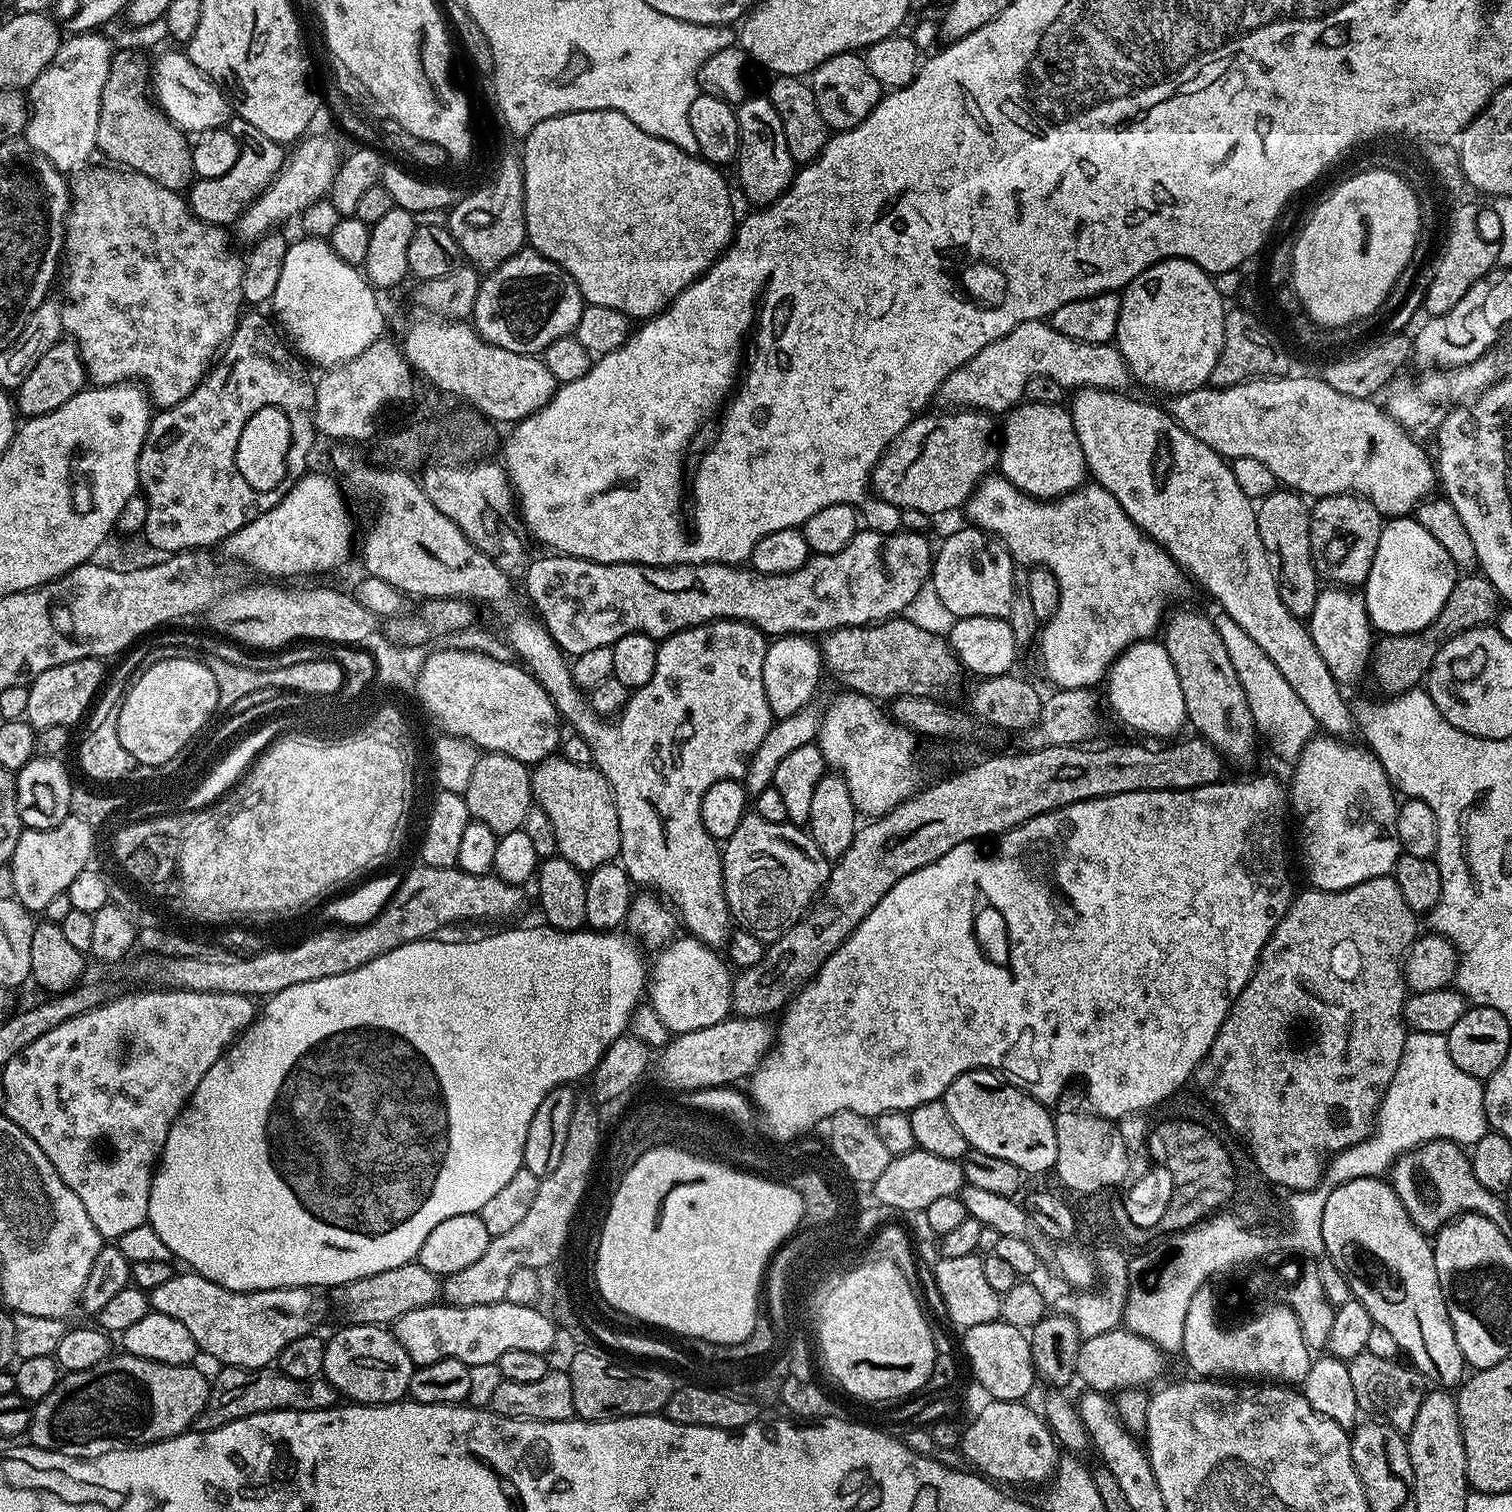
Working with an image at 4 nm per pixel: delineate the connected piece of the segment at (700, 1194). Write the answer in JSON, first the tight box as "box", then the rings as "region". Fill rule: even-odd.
{"box":[596,1146,804,1344],"region":[[[652,1146],[628,1170],[622,1173],[606,1204],[600,1240],[596,1254],[596,1282],[602,1298],[612,1308],[625,1317],[633,1316],[636,1320],[645,1320],[648,1324],[657,1324],[660,1328],[669,1328],[677,1332],[680,1338],[692,1337],[704,1339],[714,1344],[738,1344],[750,1340],[756,1327],[756,1307],[762,1304],[762,1285],[768,1271],[769,1261],[780,1247],[801,1227],[804,1219],[803,1198],[791,1183],[779,1184],[779,1179],[764,1179],[749,1171],[729,1166],[719,1159],[707,1155],[697,1155],[692,1150],[680,1146]]]}

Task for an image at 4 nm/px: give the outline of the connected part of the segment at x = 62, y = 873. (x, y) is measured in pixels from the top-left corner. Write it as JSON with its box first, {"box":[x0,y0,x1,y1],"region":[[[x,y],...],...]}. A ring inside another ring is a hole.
{"box":[10,816,93,914],"region":[[[67,816],[58,826],[38,830],[37,828],[24,828],[18,838],[18,844],[14,846],[14,852],[10,861],[12,868],[12,892],[11,895],[22,906],[26,906],[33,914],[43,913],[44,908],[57,894],[68,891],[70,882],[74,882],[77,874],[82,874],[82,865],[88,854],[89,833],[93,827],[82,822],[81,819]]]}

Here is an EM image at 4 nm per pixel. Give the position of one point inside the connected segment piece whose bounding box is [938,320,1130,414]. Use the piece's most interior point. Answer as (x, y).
(994, 380)

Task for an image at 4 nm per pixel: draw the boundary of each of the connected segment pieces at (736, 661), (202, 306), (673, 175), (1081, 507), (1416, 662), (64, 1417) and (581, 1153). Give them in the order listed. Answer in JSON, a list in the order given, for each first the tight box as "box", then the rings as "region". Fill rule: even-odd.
[{"box":[506,620,774,949],"region":[[[715,620],[709,624],[699,624],[681,632],[673,632],[666,639],[659,641],[656,650],[654,675],[650,677],[650,682],[646,682],[646,686],[635,689],[629,695],[627,702],[624,703],[622,711],[616,713],[614,718],[608,719],[599,716],[586,699],[585,693],[572,683],[572,669],[569,657],[560,651],[559,646],[554,642],[554,638],[539,621],[510,621],[506,643],[510,645],[513,653],[518,657],[519,663],[527,668],[529,674],[544,687],[546,694],[550,694],[550,698],[561,717],[567,723],[568,720],[572,723],[571,731],[587,742],[592,751],[592,764],[608,779],[608,784],[612,787],[612,797],[618,810],[618,826],[620,827],[620,854],[618,860],[628,871],[628,876],[633,885],[640,887],[641,884],[644,887],[641,889],[651,890],[653,893],[663,897],[674,909],[679,923],[683,927],[684,924],[688,927],[685,928],[687,935],[696,937],[700,943],[707,944],[710,948],[723,949],[727,945],[730,933],[733,931],[734,921],[731,912],[728,910],[726,894],[724,893],[724,862],[721,845],[709,834],[706,826],[702,826],[702,794],[706,794],[706,790],[710,790],[710,786],[714,786],[714,782],[719,780],[743,781],[744,775],[748,772],[748,763],[754,754],[754,750],[758,750],[758,746],[762,743],[762,738],[766,738],[766,734],[772,729],[774,717],[770,710],[770,702],[766,702],[766,686],[762,686],[762,662],[766,658],[766,650],[769,645],[764,633],[759,632],[753,624],[747,624],[741,620]]]},{"box":[60,167,246,409],"region":[[[111,167],[91,168],[77,171],[70,180],[70,207],[68,222],[64,229],[62,253],[64,300],[62,299],[60,304],[60,313],[64,327],[63,335],[80,351],[87,379],[93,385],[139,382],[146,389],[149,401],[157,409],[172,408],[198,387],[201,378],[208,373],[208,369],[217,359],[218,350],[223,349],[236,329],[236,324],[242,315],[240,307],[244,308],[246,304],[242,292],[245,261],[232,253],[232,244],[224,233],[227,231],[219,224],[207,224],[197,218],[181,193],[166,190],[166,186],[158,186],[154,178],[146,178],[146,174],[141,172],[113,170]]]},{"box":[522,110,738,318],"region":[[[582,110],[581,112],[571,112],[570,114],[562,114],[554,118],[546,118],[546,122],[538,122],[538,126],[534,126],[530,130],[528,136],[523,137],[524,152],[522,151],[522,163],[524,166],[524,221],[526,222],[526,230],[528,231],[527,243],[531,245],[537,252],[541,252],[547,260],[554,261],[555,264],[565,268],[570,274],[570,278],[574,278],[574,282],[578,286],[578,290],[583,294],[585,301],[598,306],[610,306],[610,310],[618,310],[622,314],[626,314],[629,318],[651,318],[657,316],[664,311],[674,298],[678,298],[678,294],[682,294],[682,290],[686,290],[696,281],[699,276],[704,274],[712,263],[720,256],[724,255],[725,248],[732,242],[734,229],[738,223],[737,217],[732,217],[732,196],[728,193],[728,184],[724,181],[724,176],[719,167],[715,164],[708,163],[707,160],[699,155],[691,152],[683,152],[678,146],[674,146],[670,142],[666,142],[662,138],[654,138],[654,134],[646,134],[642,130],[638,130],[638,126],[634,126],[634,122],[630,122],[630,118],[626,118],[626,114],[615,112],[614,110]]]},{"box":[966,474,1186,689],"region":[[[999,474],[987,476],[981,484],[972,492],[972,497],[968,499],[966,505],[966,513],[975,527],[989,533],[995,534],[1000,543],[1013,554],[1019,552],[1028,552],[1027,563],[1032,566],[1048,568],[1050,574],[1054,574],[1054,578],[1058,578],[1058,590],[1060,597],[1058,598],[1058,610],[1051,616],[1049,620],[1039,629],[1038,645],[1040,644],[1040,660],[1044,663],[1044,672],[1048,675],[1048,680],[1057,689],[1062,688],[1092,688],[1096,683],[1103,681],[1107,677],[1108,669],[1112,663],[1121,656],[1124,651],[1135,644],[1138,640],[1153,639],[1161,631],[1162,621],[1166,616],[1166,609],[1171,605],[1171,600],[1179,594],[1184,588],[1184,580],[1186,581],[1186,573],[1183,568],[1177,564],[1169,552],[1164,551],[1159,544],[1145,534],[1138,525],[1135,524],[1126,514],[1126,510],[1122,510],[1122,506],[1118,502],[1118,498],[1114,498],[1114,494],[1110,494],[1110,490],[1106,490],[1100,484],[1095,482],[1085,483],[1083,486],[1074,489],[1067,496],[1060,496],[1056,500],[1036,500],[1032,496],[1026,495],[1022,490],[1018,490],[1011,484],[1008,479]]]},{"box":[1370,574,1502,698],"region":[[[1464,574],[1457,579],[1454,590],[1450,590],[1450,598],[1446,598],[1446,606],[1420,632],[1411,632],[1402,636],[1384,636],[1375,641],[1370,661],[1370,677],[1384,696],[1391,698],[1401,696],[1417,687],[1427,677],[1432,668],[1434,658],[1450,638],[1462,634],[1471,628],[1482,628],[1491,625],[1502,611],[1502,601],[1494,586],[1483,574]]]},{"box":[26,1354,209,1458],"region":[[[113,1354],[98,1362],[98,1366],[90,1366],[90,1370],[61,1375],[54,1390],[50,1390],[46,1398],[35,1401],[26,1436],[32,1439],[29,1441],[33,1448],[63,1452],[65,1456],[77,1458],[101,1456],[115,1448],[141,1448],[147,1444],[157,1444],[180,1436],[195,1425],[197,1414],[208,1401],[209,1387],[209,1377],[204,1377],[192,1364],[166,1366],[146,1358]]]},{"box":[443,1099,602,1306],"region":[[[577,1099],[574,1118],[570,1118],[570,1130],[566,1133],[566,1147],[562,1150],[562,1158],[558,1161],[558,1166],[541,1179],[538,1195],[530,1205],[526,1218],[522,1218],[522,1222],[518,1222],[518,1226],[512,1227],[506,1234],[493,1236],[482,1258],[476,1259],[471,1266],[466,1266],[466,1270],[458,1270],[458,1274],[443,1277],[443,1303],[454,1306],[486,1306],[503,1300],[514,1270],[539,1270],[545,1265],[545,1260],[552,1259],[564,1240],[562,1225],[564,1222],[568,1224],[572,1209],[575,1208],[576,1200],[579,1199],[581,1188],[584,1186],[592,1151],[595,1151],[595,1142],[602,1136],[600,1116],[595,1107],[597,1108],[597,1105],[591,1099]],[[558,1194],[562,1195],[559,1200]]]}]

